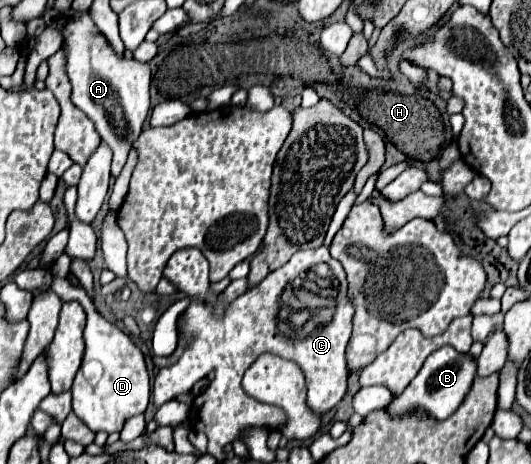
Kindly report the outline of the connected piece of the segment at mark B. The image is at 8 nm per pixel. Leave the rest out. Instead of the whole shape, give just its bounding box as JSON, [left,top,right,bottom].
[388,345,476,421]

